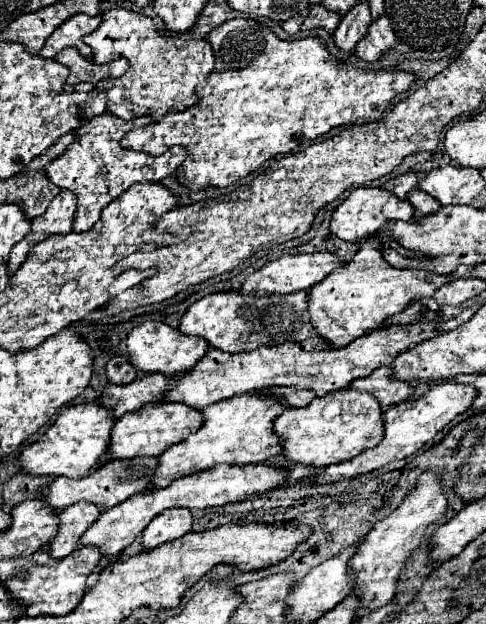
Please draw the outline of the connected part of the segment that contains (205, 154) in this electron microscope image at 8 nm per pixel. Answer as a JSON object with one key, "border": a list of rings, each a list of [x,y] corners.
{"border":[[[230,19],[218,25],[208,35],[208,41],[216,59],[212,73],[212,93],[208,97],[202,97],[194,107],[180,113],[172,111],[166,119],[150,123],[142,129],[132,129],[124,135],[124,139],[120,139],[120,147],[138,149],[148,155],[162,155],[172,145],[182,145],[186,149],[186,159],[176,171],[176,177],[178,183],[190,191],[228,187],[238,179],[254,173],[270,157],[286,155],[302,142],[314,141],[334,127],[378,121],[392,99],[404,93],[416,79],[406,71],[362,71],[358,67],[342,65],[330,57],[328,49],[318,37],[282,41],[268,27],[252,19]]]}

